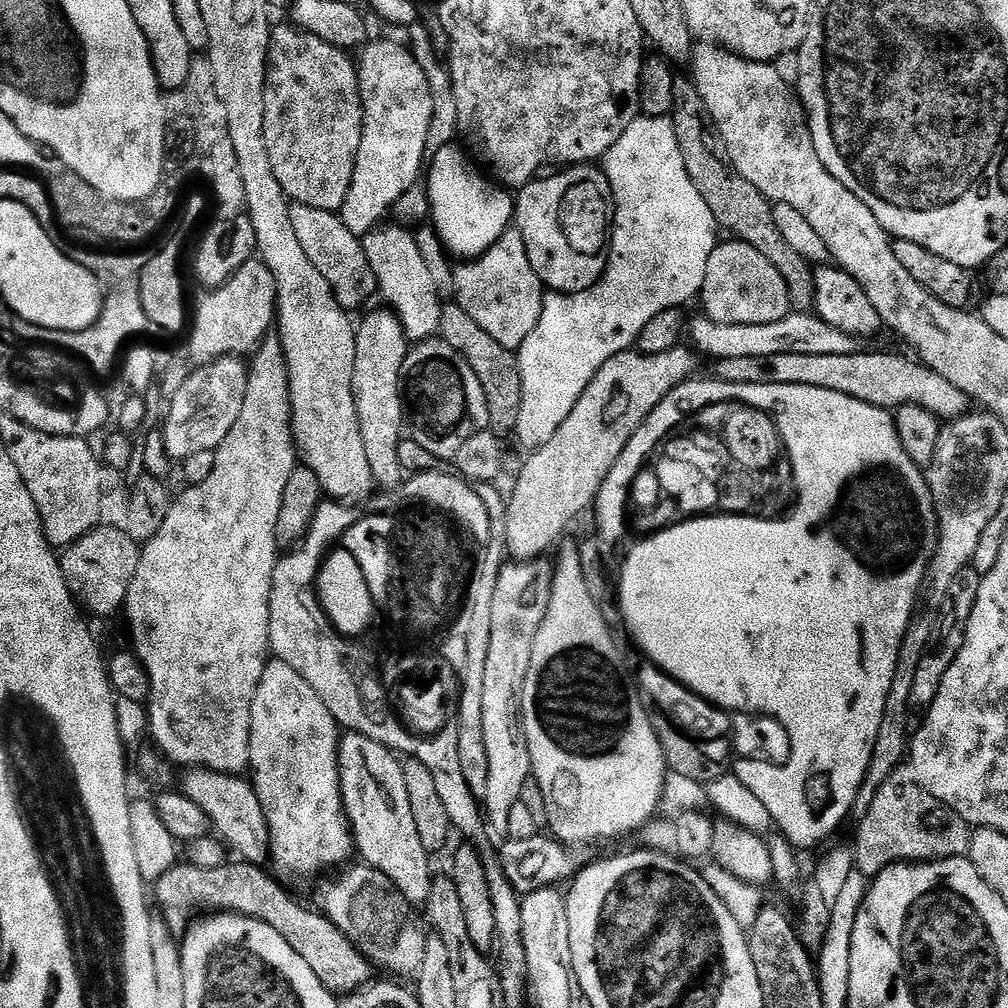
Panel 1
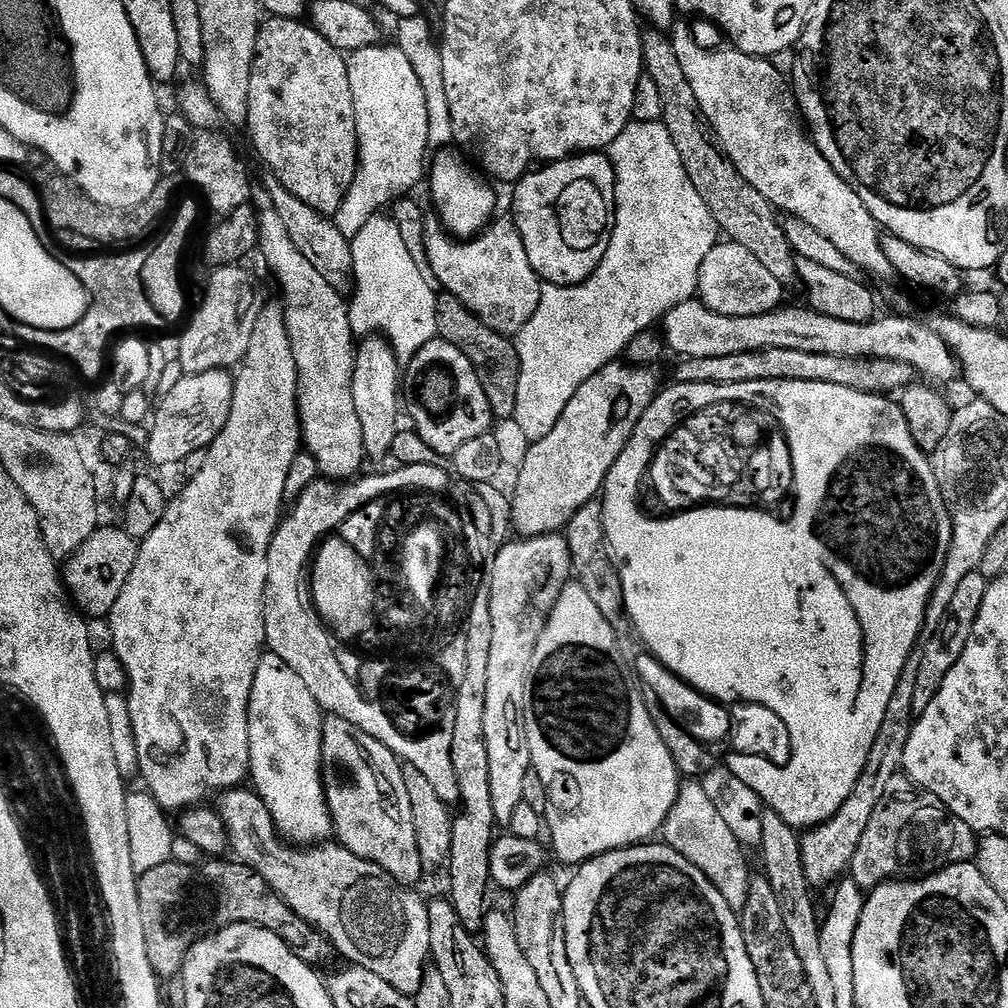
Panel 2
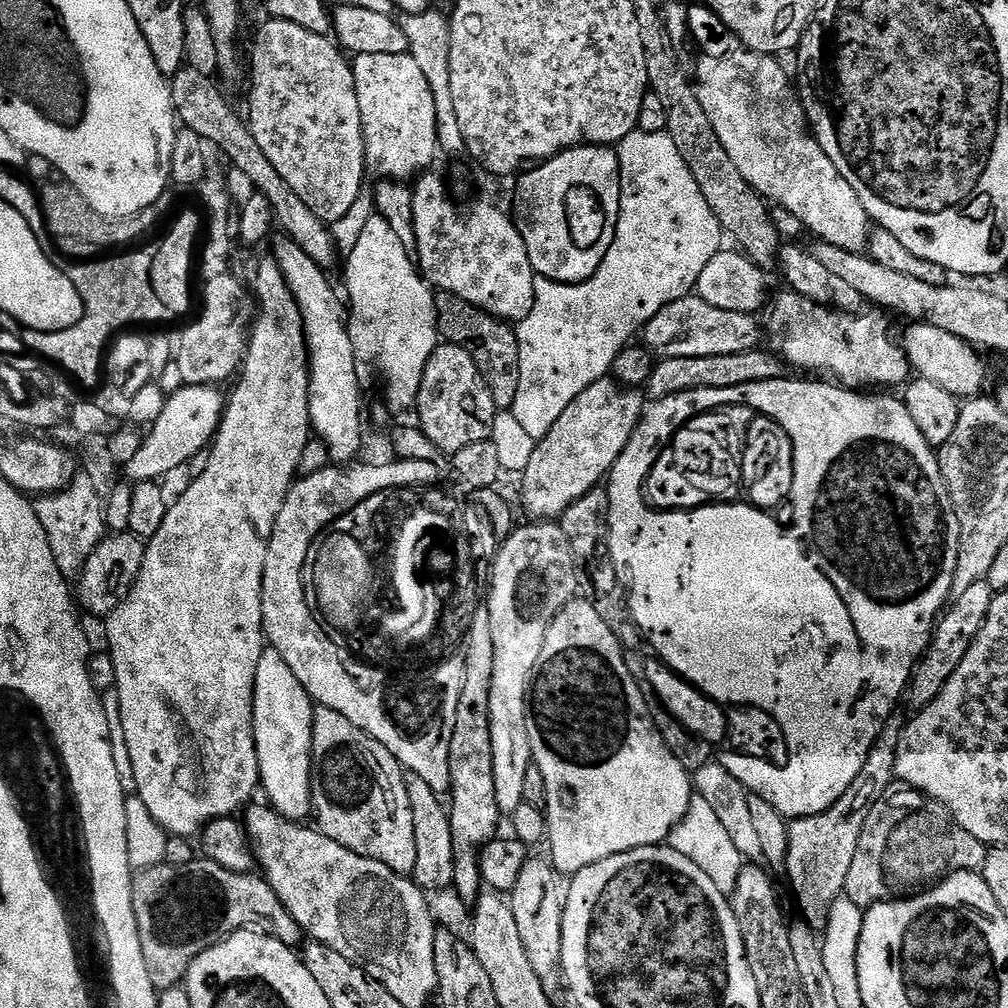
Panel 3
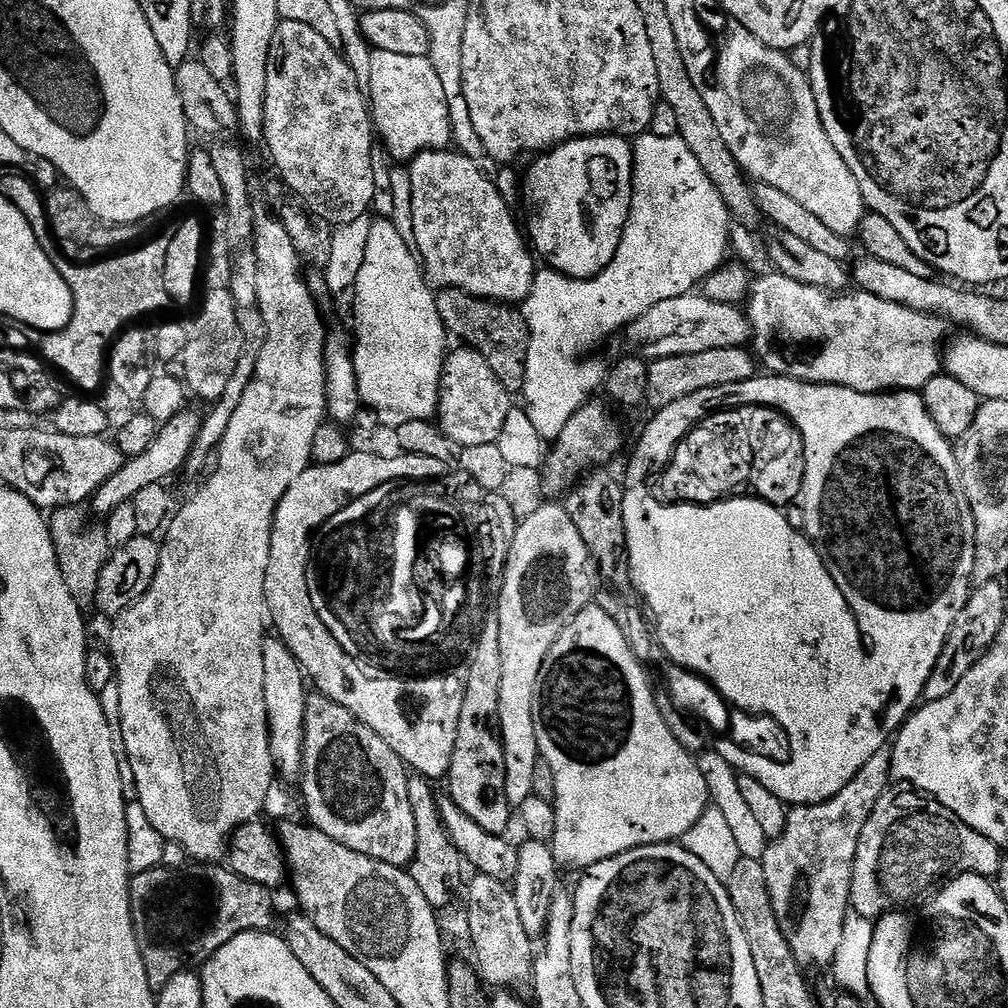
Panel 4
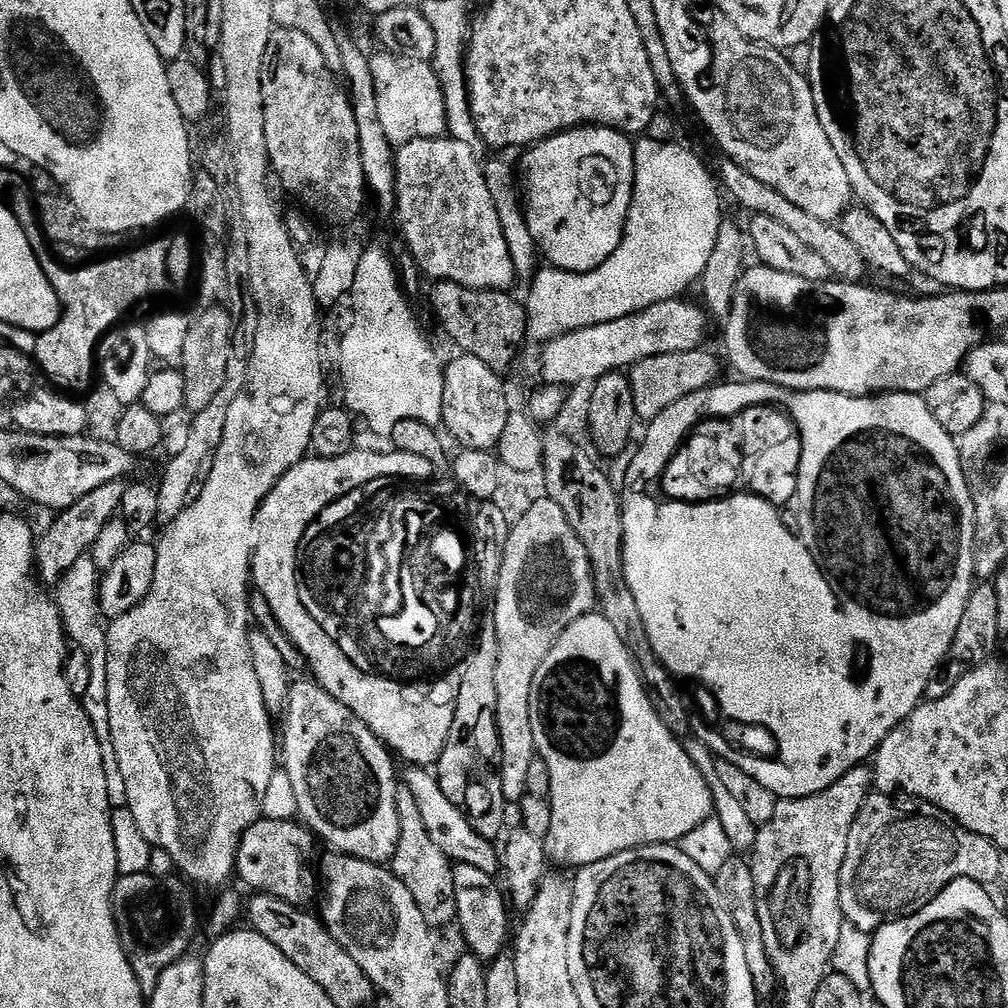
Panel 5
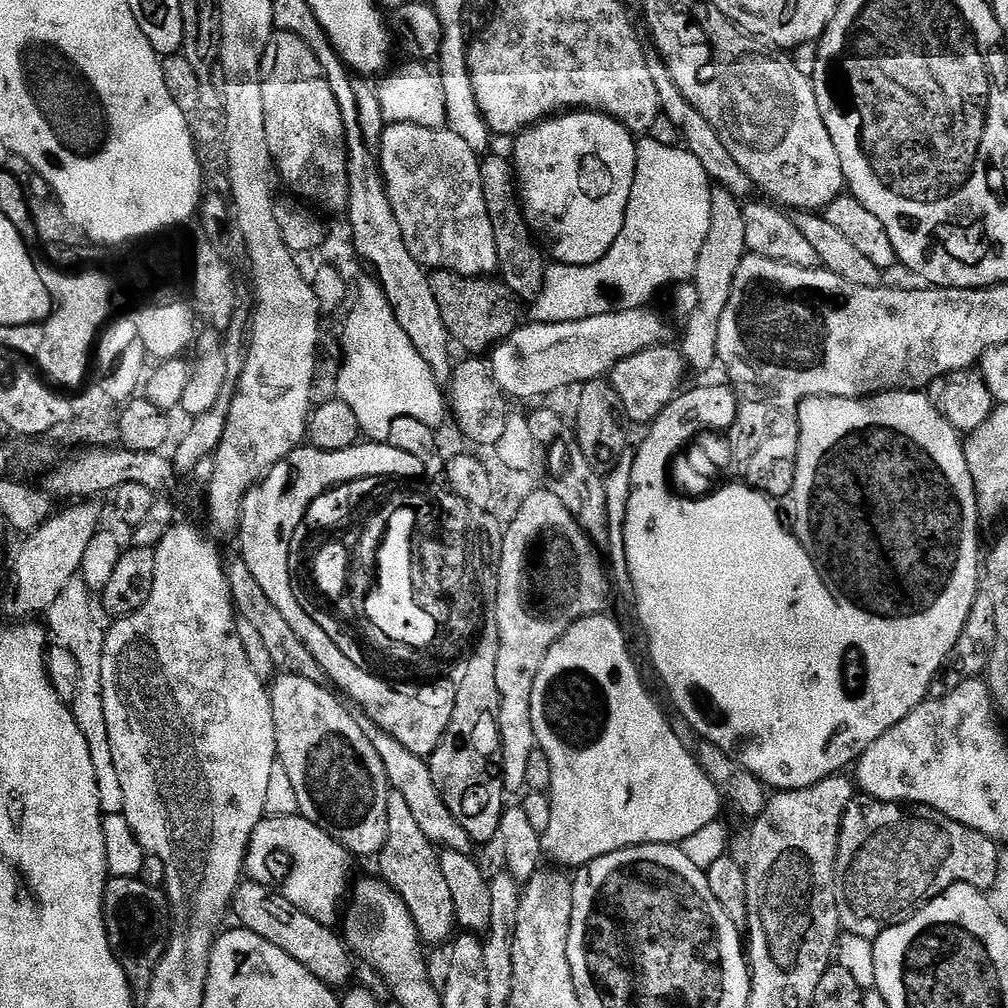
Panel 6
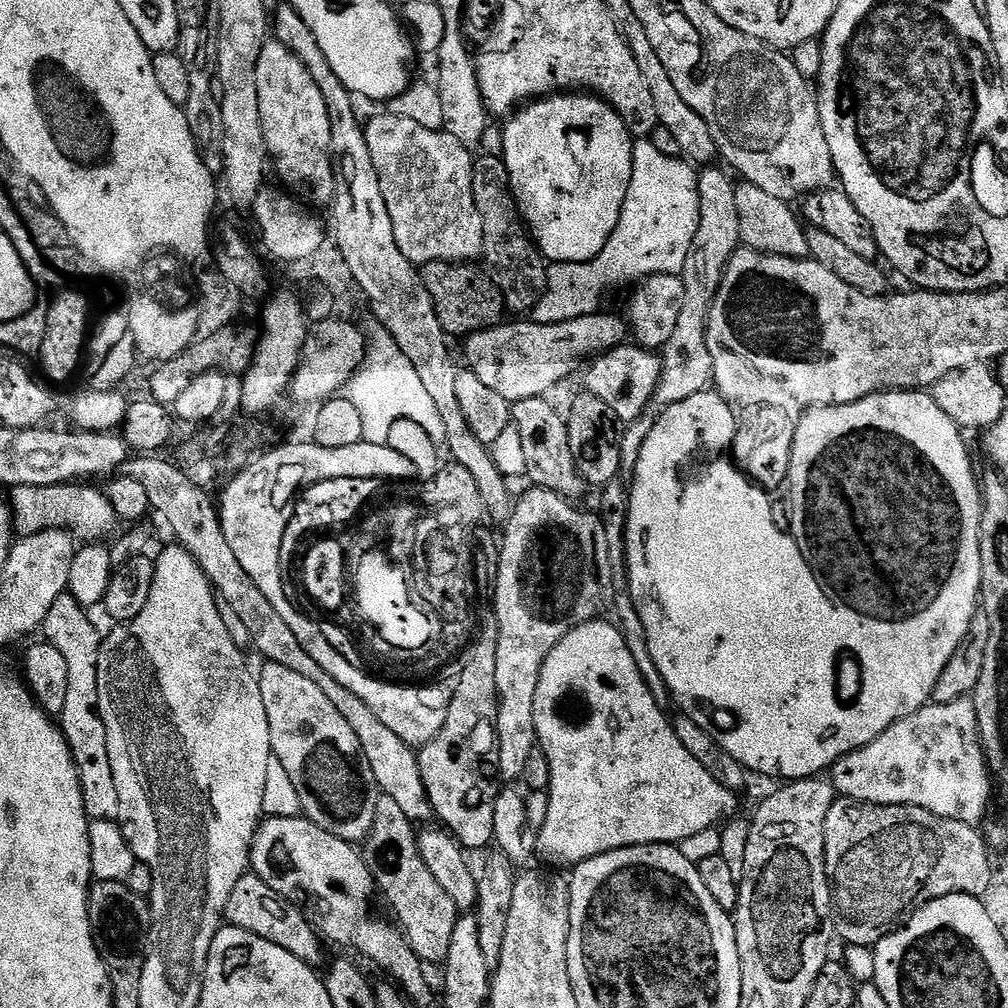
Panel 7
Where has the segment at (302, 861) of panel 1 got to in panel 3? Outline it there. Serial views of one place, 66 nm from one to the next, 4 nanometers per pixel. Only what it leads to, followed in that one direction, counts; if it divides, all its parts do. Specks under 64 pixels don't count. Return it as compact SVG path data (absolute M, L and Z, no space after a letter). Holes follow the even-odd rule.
M271 646L265 647L258 658L256 685L252 699L252 725L258 750L258 766L260 767L260 783L265 792L267 803L275 808L287 820L307 821L312 812L312 713L314 701L308 692L294 678L294 670L286 666L282 654Z

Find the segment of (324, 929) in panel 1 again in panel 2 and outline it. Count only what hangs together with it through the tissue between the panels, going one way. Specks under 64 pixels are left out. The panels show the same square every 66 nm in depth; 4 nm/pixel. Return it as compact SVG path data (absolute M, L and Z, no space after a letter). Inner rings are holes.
M212 858L199 867L169 862L157 866L155 870L146 870L146 874L138 877L138 910L142 914L142 934L146 934L146 954L161 981L167 982L171 976L179 977L189 950L205 936L229 928L231 924L252 924L255 928L265 928L278 934L295 956L313 966L321 966L334 956L331 942L314 925L307 924L301 916L294 914L287 902L257 872L245 864L227 864L226 861L224 858Z

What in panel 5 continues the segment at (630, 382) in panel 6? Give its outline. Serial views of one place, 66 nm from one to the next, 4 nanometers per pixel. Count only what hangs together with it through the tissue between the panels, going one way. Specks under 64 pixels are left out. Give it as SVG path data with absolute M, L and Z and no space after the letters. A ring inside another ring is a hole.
M703 347L678 354L658 354L638 362L630 370L634 410L641 421L651 422L662 410L674 406L682 398L698 390L711 388L721 379L720 360L712 352L704 352Z

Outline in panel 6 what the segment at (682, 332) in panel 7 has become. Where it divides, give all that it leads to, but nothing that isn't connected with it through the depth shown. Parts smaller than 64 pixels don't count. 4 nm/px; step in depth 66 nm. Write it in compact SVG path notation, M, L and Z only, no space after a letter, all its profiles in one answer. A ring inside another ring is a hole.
M713 187L710 234L706 234L706 242L698 254L694 277L698 290L698 306L692 315L687 317L688 326L684 330L684 344L682 343L684 358L693 373L708 372L718 364L716 355L718 322L722 318L722 310L726 310L726 302L734 286L734 274L738 274L738 266L744 261L747 252L746 222L741 201L724 188Z

